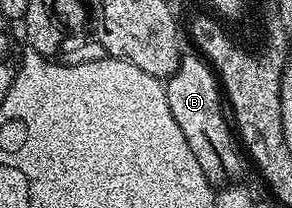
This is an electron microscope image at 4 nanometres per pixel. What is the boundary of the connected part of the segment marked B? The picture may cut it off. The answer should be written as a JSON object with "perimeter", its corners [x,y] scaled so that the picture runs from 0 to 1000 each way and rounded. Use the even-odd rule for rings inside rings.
{"perimeter":[[[627,264],[610,298],[606,337],[565,389],[562,418],[575,471],[575,510],[589,529],[589,567],[603,567],[603,606],[616,606],[620,635],[630,639],[630,663],[644,663],[644,702],[658,702],[658,740],[671,740],[671,779],[685,779],[712,875],[726,894],[774,894],[791,875],[812,870],[801,861],[829,827],[836,750],[822,726],[805,620],[781,572],[781,538],[767,514],[767,447],[733,332],[688,264],[661,264]]]}

